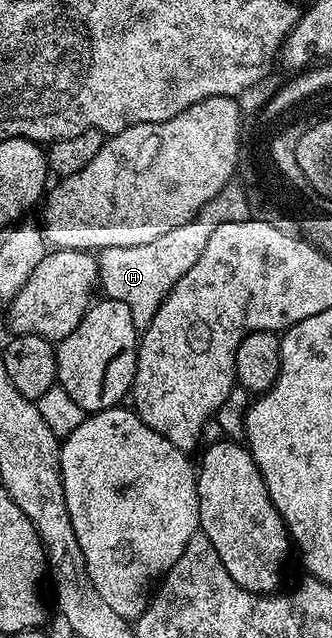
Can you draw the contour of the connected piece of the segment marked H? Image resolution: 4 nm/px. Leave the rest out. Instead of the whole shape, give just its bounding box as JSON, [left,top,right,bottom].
[96,182,250,328]

